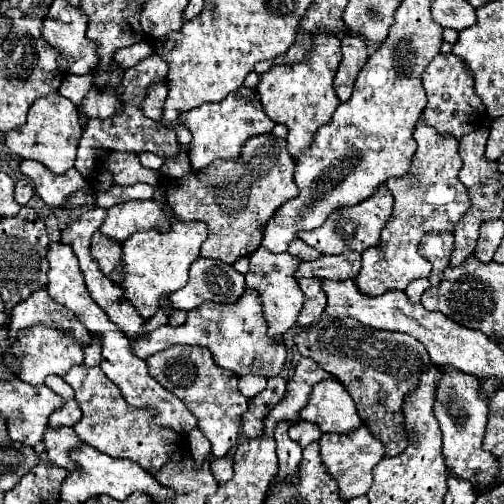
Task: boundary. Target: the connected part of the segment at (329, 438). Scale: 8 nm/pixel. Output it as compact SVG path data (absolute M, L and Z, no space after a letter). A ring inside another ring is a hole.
M363 425L359 429L355 429L349 435L333 435L333 433L323 433L319 439L319 447L321 447L321 459L325 465L325 471L339 481L339 495L343 501L349 501L353 497L365 495L371 487L371 479L373 479L373 467L383 459L383 445L371 435L371 431Z

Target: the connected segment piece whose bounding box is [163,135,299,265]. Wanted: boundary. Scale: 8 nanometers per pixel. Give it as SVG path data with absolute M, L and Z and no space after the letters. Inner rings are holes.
M257 135L243 147L239 161L213 161L201 173L189 173L181 181L165 181L167 201L183 221L205 221L209 237L201 247L203 257L221 259L233 265L239 257L251 255L261 245L265 223L281 203L293 199L299 191L293 181L295 159L287 153L285 139Z

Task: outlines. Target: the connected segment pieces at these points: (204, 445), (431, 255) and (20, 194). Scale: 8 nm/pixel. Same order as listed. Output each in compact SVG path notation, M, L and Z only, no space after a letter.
M193 429L187 435L187 445L191 449L195 467L201 469L205 465L205 461L209 461L209 455L211 455L211 443L209 443L209 439L205 439L205 435L199 429Z
M431 233L431 235L423 237L419 253L433 265L433 271L429 275L431 287L439 285L441 273L445 271L445 267L449 267L451 251L453 251L453 235L451 233Z
M19 179L15 183L15 201L19 205L27 205L27 201L31 199L31 185L25 183L25 179Z

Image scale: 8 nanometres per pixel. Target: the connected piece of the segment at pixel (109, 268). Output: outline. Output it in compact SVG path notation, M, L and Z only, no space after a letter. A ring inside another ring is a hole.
M95 231L91 239L93 259L97 259L101 273L105 273L105 277L109 277L113 283L117 283L117 263L121 263L121 245L123 243L117 243L117 239L101 235L101 231Z

